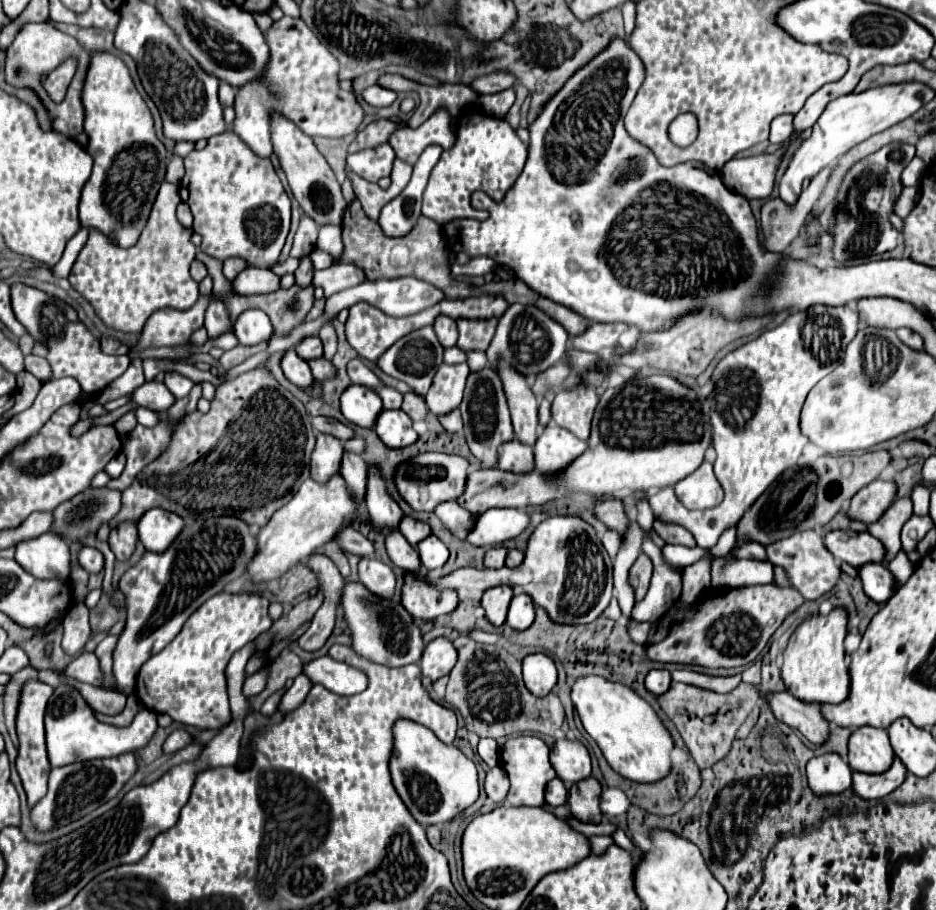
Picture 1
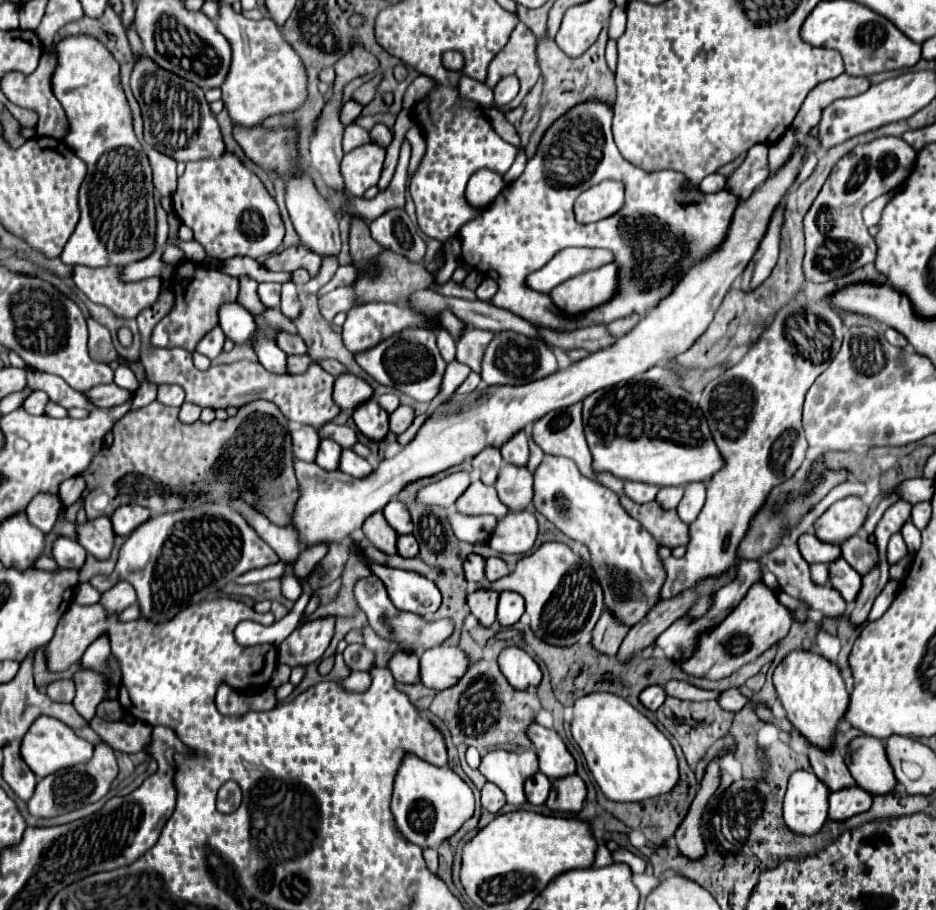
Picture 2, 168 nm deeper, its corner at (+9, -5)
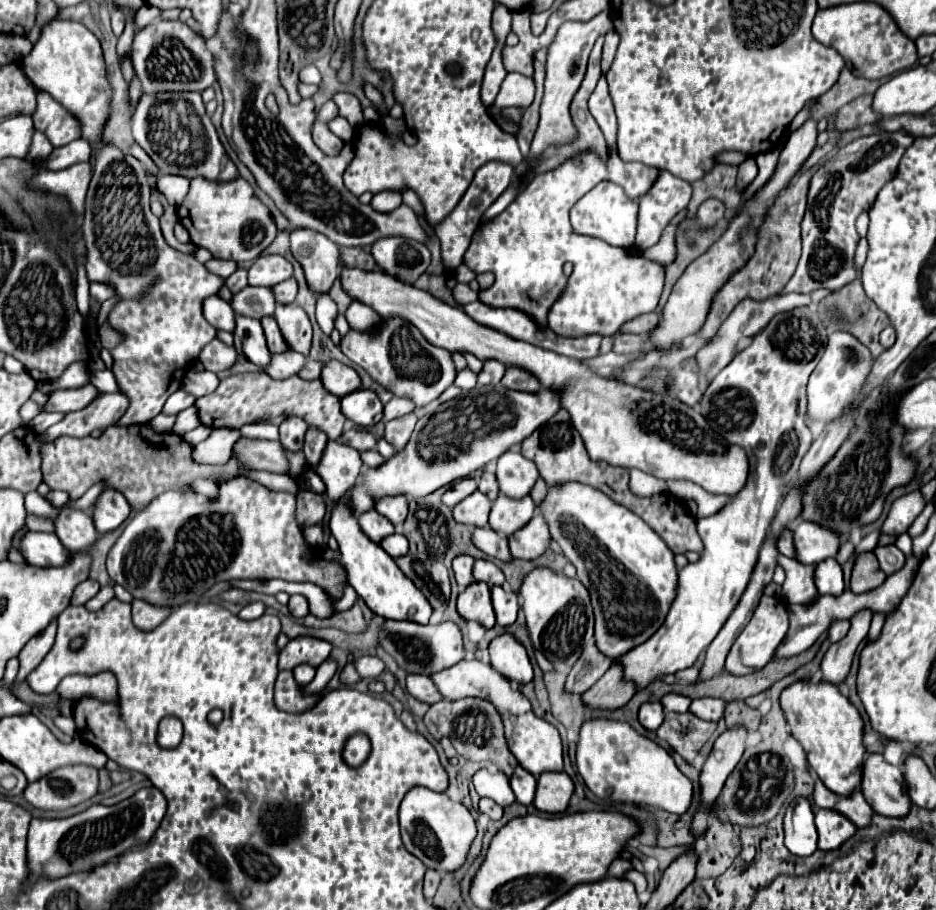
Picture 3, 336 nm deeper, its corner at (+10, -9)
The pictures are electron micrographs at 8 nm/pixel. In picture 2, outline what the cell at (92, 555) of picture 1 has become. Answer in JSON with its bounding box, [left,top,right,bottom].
[53,537,87,569]

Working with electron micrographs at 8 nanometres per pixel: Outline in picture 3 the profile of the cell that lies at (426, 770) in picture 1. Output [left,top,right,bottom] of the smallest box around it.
[400,787,476,873]

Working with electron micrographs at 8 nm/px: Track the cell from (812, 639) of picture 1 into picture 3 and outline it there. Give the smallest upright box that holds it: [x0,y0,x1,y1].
[780,681,866,797]

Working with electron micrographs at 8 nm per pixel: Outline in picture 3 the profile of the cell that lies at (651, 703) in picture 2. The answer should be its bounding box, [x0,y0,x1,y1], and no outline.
[640,703,664,731]

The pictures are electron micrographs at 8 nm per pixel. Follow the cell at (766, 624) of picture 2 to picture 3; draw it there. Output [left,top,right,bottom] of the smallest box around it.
[724,595,788,675]

